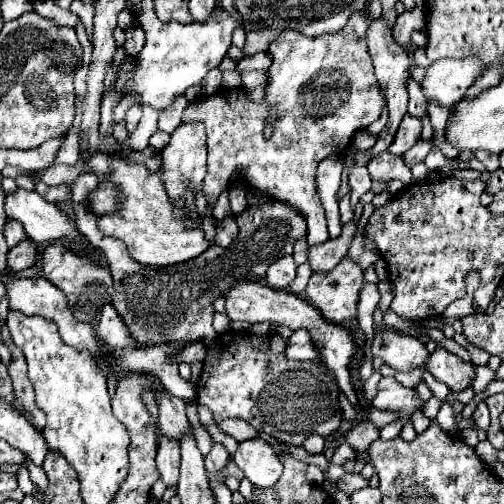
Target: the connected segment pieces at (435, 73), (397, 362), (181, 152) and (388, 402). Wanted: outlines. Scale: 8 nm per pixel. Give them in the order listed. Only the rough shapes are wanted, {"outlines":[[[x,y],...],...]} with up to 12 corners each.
{"outlines":[[[475,54],[437,60],[421,86],[427,100],[451,108],[483,70]],[[375,334],[371,354],[393,370],[425,364],[429,350],[415,336]],[[181,124],[161,150],[171,198],[205,178],[205,128]],[[383,378],[373,400],[377,410],[399,414],[407,424],[423,400],[395,378]]]}

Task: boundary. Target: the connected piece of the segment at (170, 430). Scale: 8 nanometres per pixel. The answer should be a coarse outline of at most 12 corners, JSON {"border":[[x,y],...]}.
{"border":[[155,392],[159,430],[179,440],[187,424],[183,400]]}

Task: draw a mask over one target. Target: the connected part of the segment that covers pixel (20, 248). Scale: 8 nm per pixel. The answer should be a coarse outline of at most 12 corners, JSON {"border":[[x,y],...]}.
{"border":[[25,238],[7,254],[13,272],[37,264],[37,244]]}

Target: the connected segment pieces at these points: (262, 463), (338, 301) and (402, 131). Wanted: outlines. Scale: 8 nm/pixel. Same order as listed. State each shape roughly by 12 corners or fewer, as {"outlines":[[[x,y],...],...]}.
{"outlines":[[[261,438],[241,442],[231,460],[255,488],[271,488],[283,472]],[[345,256],[305,288],[325,320],[357,328],[363,270]],[[407,114],[387,152],[403,156],[419,140],[421,122]]]}

